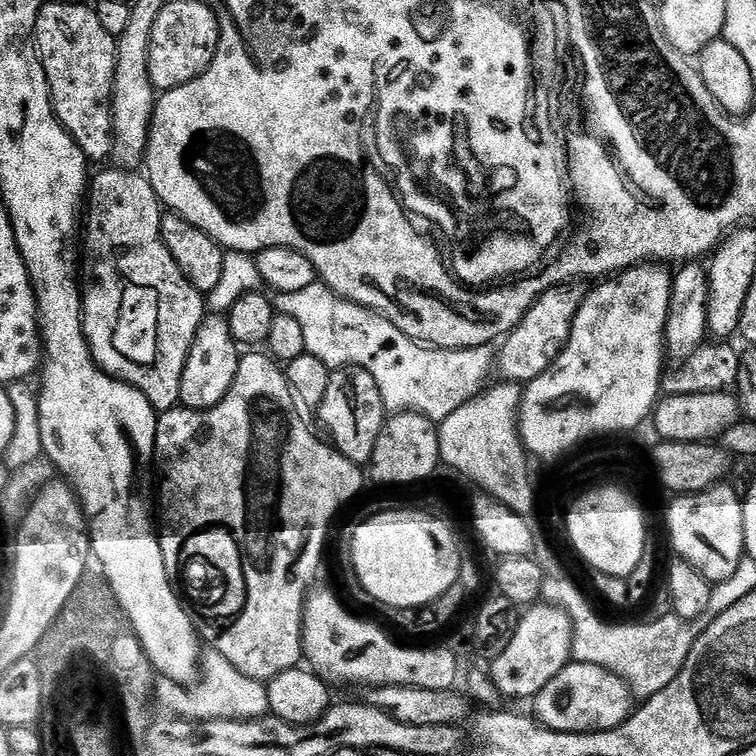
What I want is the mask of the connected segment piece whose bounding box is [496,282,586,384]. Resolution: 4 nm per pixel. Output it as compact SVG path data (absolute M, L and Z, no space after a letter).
M570 282L548 288L520 320L519 326L513 328L505 337L503 341L505 344L496 356L496 372L498 376L501 375L503 381L527 384L544 373L557 359L565 342L568 341L573 318L586 295L585 288L583 289L579 284Z

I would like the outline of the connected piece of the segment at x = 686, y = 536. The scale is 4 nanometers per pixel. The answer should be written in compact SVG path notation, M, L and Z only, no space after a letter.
M713 486L704 492L680 494L668 508L668 536L672 539L672 548L679 559L685 560L689 566L698 572L708 583L715 586L728 580L739 570L745 559L744 550L744 506L741 497L736 497L732 488Z

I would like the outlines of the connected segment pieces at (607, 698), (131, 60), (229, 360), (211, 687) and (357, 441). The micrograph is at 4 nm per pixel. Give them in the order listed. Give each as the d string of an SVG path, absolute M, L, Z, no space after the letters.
M569 662L531 701L535 719L554 732L601 732L616 728L633 711L633 693L618 676L598 664Z
M117 47L116 77L112 83L112 130L114 133L114 156L120 159L124 166L136 166L141 163L148 147L148 129L152 126L152 114L156 111L158 99L157 89L150 82L148 69L148 49Z
M220 314L205 315L182 370L180 404L183 407L197 410L207 410L218 406L218 402L222 402L222 398L226 398L226 394L238 374L240 357L238 345L232 339L228 329L227 319Z
M215 650L205 651L202 656L202 675L196 689L189 696L180 696L176 708L181 717L196 722L212 720L258 721L269 715L268 690L261 681L246 678L226 658Z
M361 368L335 369L322 398L319 420L328 431L327 439L337 452L357 466L367 465L371 461L376 439L382 435L386 423L386 409L374 378L370 378L370 374Z

